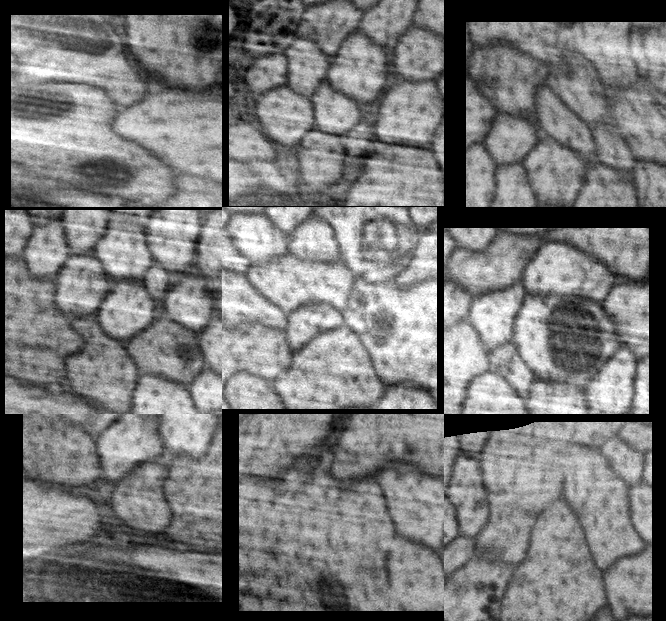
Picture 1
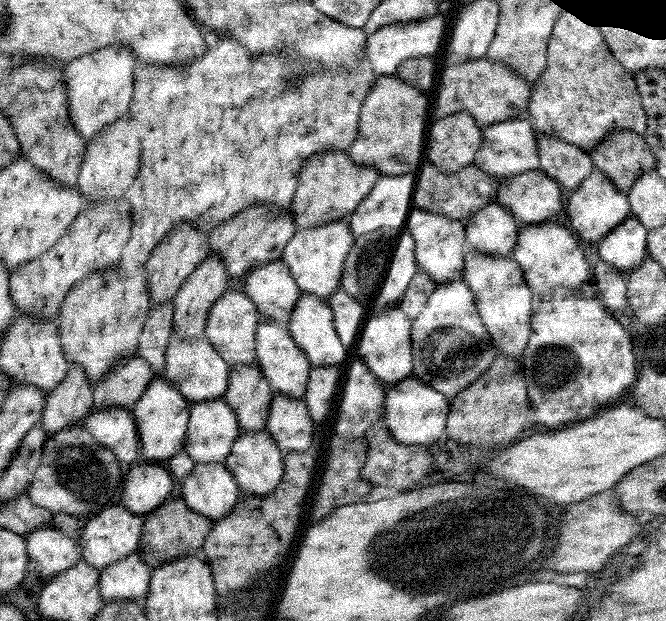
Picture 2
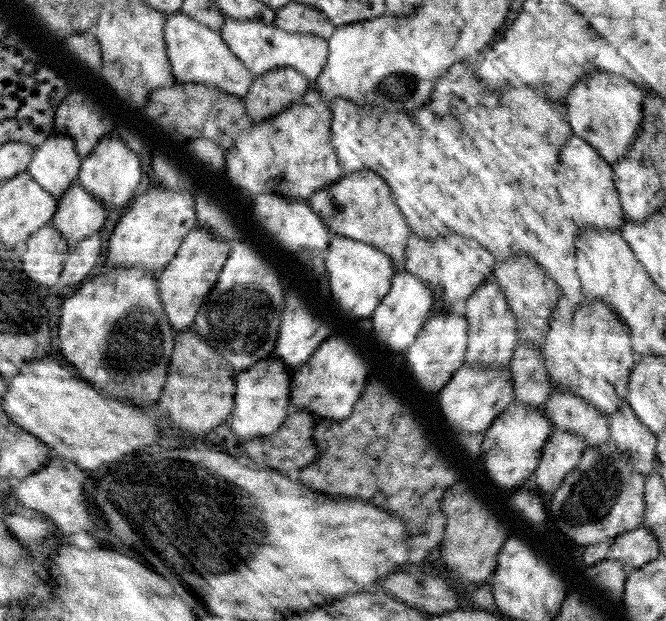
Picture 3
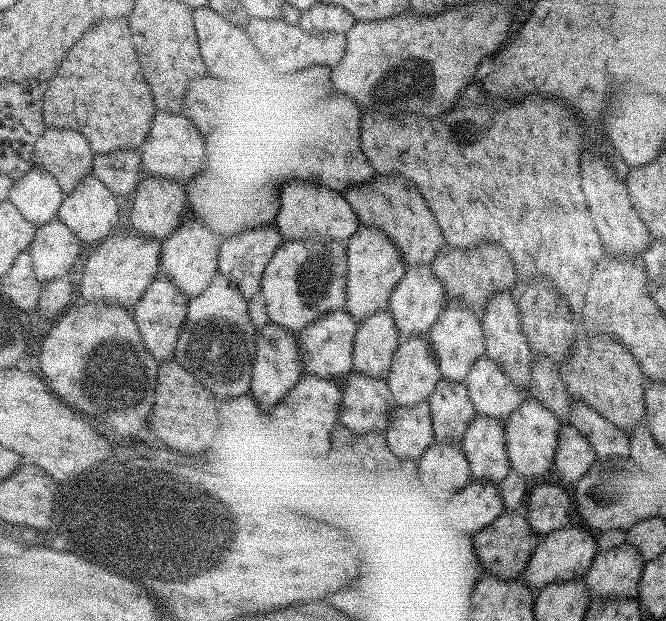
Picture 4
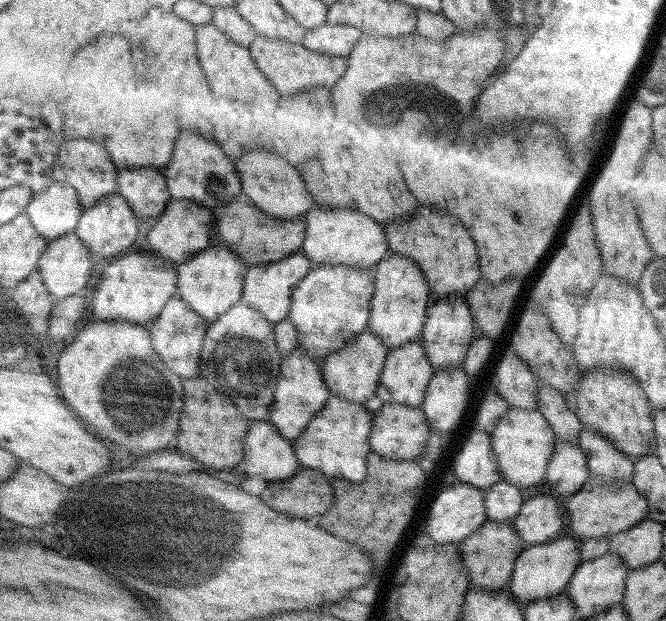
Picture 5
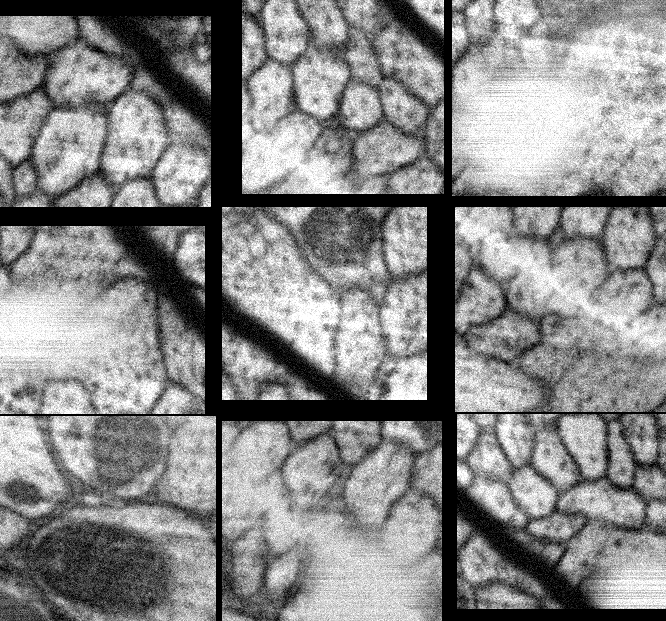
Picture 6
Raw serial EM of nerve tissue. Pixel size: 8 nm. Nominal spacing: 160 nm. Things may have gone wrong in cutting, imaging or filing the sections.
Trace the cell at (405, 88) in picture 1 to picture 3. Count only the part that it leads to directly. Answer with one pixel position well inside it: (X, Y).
(150, 233)

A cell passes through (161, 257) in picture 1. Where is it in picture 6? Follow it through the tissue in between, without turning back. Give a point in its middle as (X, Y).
(320, 77)

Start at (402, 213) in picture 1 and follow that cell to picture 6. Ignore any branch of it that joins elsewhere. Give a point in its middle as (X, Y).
(621, 508)

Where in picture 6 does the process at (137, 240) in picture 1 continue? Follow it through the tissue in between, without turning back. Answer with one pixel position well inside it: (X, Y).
(272, 86)

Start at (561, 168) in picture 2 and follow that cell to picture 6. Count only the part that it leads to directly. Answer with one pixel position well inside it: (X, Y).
(359, 434)

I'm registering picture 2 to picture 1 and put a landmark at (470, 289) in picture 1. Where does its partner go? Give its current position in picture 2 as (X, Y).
(460, 196)

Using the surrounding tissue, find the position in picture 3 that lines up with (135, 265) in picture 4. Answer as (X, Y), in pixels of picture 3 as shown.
(158, 242)

